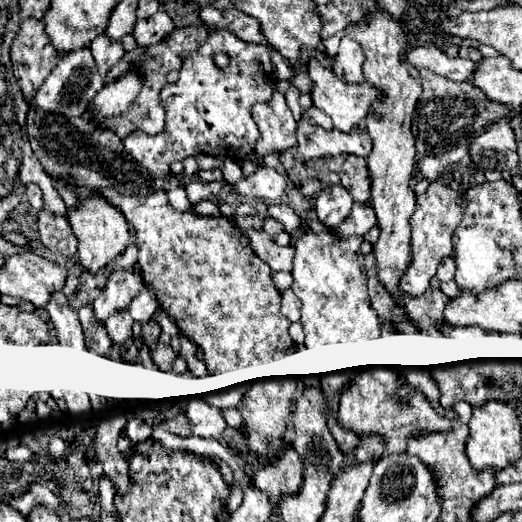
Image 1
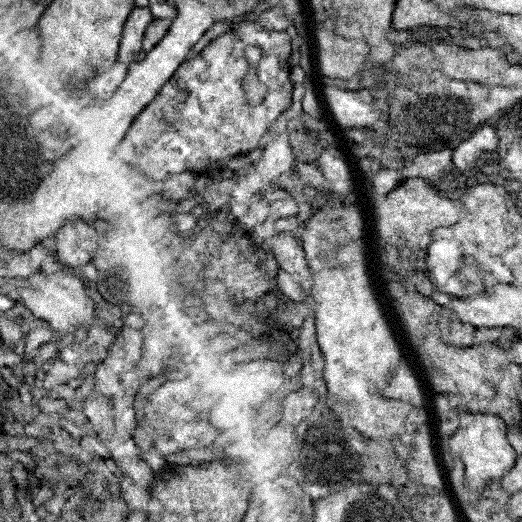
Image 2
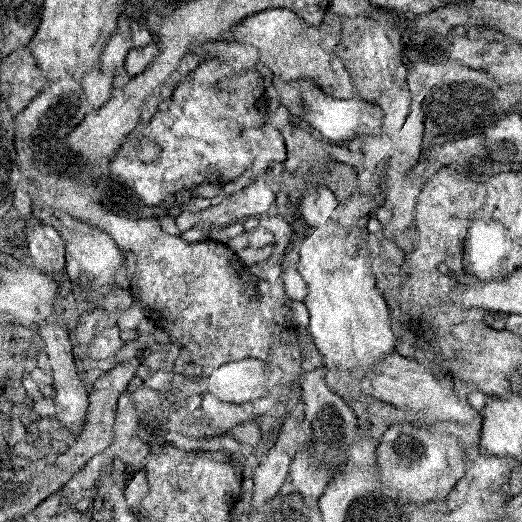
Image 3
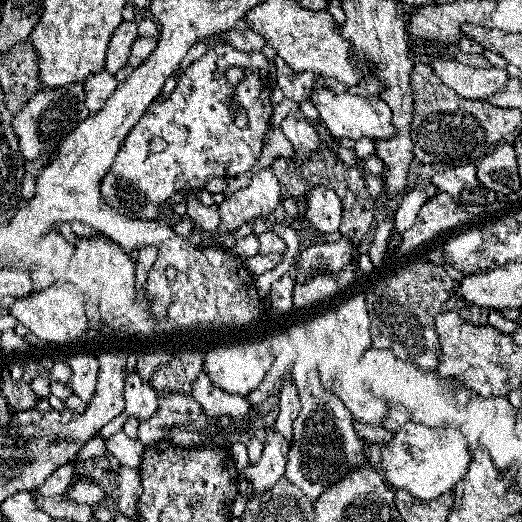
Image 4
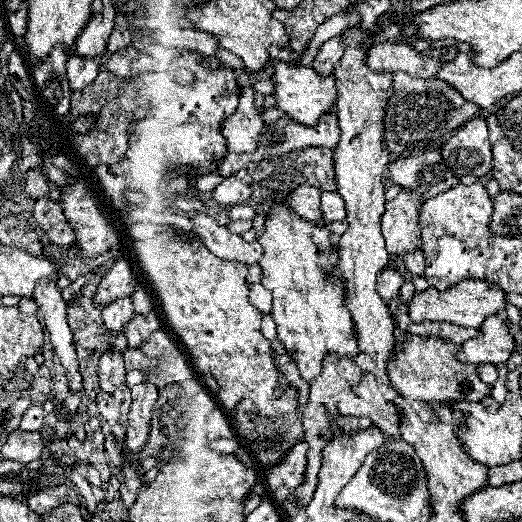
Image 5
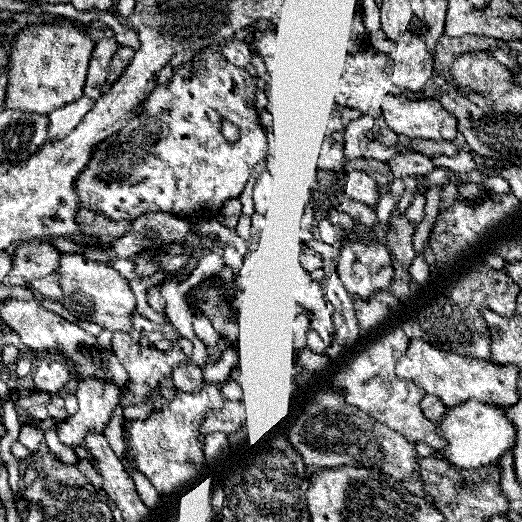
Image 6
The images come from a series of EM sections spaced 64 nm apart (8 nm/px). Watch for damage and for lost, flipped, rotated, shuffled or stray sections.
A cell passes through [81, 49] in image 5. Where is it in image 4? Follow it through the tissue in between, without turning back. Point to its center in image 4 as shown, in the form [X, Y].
[123, 39]

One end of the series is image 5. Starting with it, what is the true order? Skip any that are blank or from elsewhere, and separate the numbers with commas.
5, 1, 3, 4, 2, 6

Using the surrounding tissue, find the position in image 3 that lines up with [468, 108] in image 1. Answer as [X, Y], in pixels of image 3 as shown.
[476, 95]

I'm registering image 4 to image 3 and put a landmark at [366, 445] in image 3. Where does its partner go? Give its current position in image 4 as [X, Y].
[360, 446]

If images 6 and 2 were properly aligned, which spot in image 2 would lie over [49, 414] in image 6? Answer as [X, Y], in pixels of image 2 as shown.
[64, 393]

